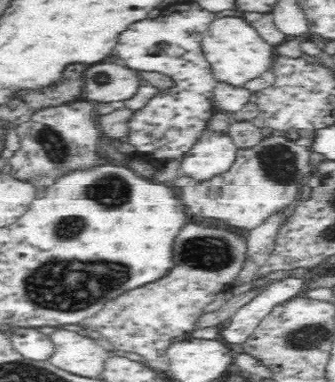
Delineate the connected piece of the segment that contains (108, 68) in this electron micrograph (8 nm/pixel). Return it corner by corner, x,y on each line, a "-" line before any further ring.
113,59
86,67
82,99
96,103
126,101
136,95
143,83
139,72

